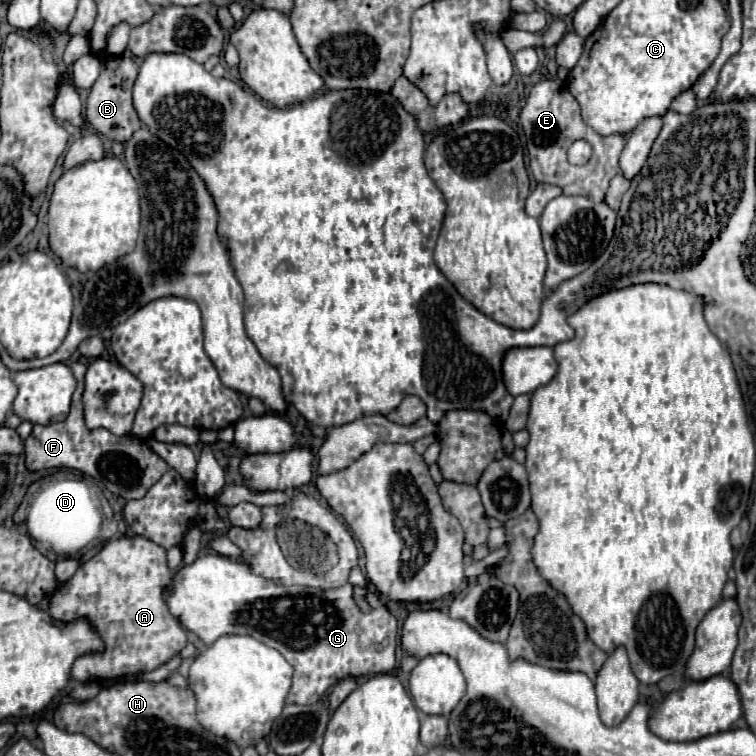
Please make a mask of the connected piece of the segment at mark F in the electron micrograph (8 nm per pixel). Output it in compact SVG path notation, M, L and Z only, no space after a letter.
M75 362L71 366L77 378L77 390L73 394L73 404L67 420L55 422L49 426L35 424L29 438L25 440L25 466L29 472L49 470L49 468L73 468L83 474L93 476L95 480L103 482L109 492L121 496L125 500L141 498L145 492L169 470L169 464L151 450L147 440L141 440L133 434L115 436L105 428L89 430L83 418L83 386L85 386L85 364Z

